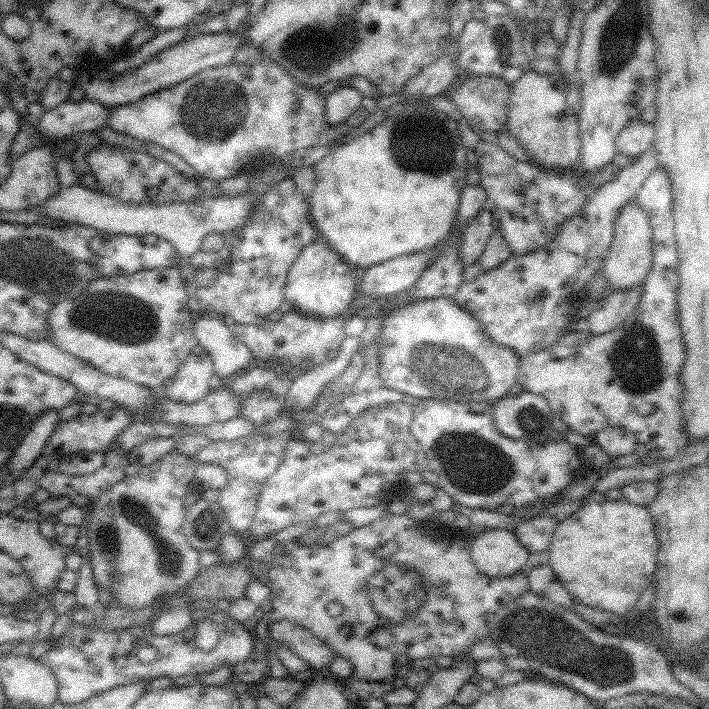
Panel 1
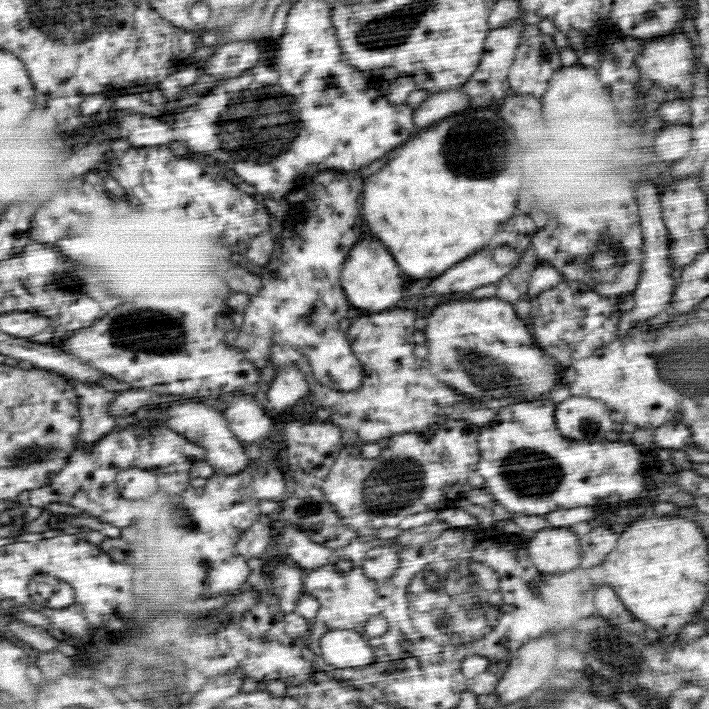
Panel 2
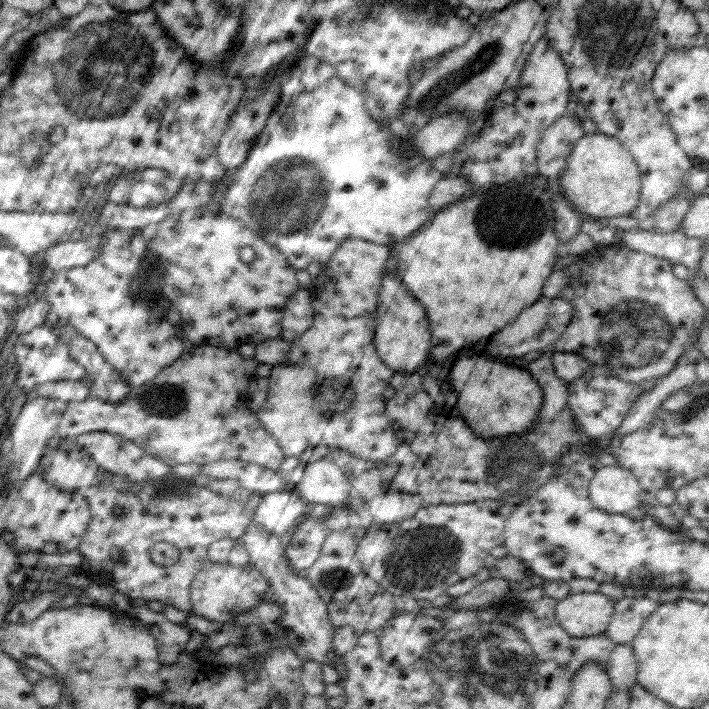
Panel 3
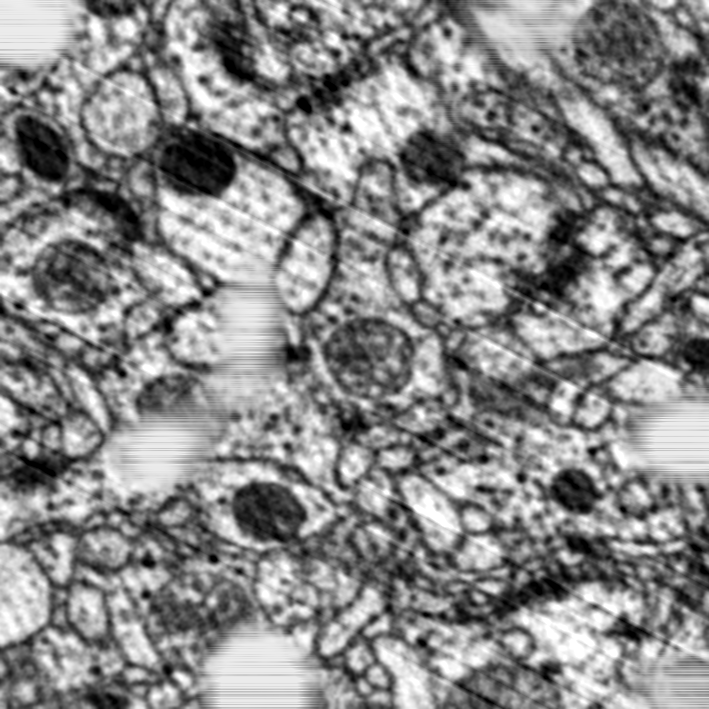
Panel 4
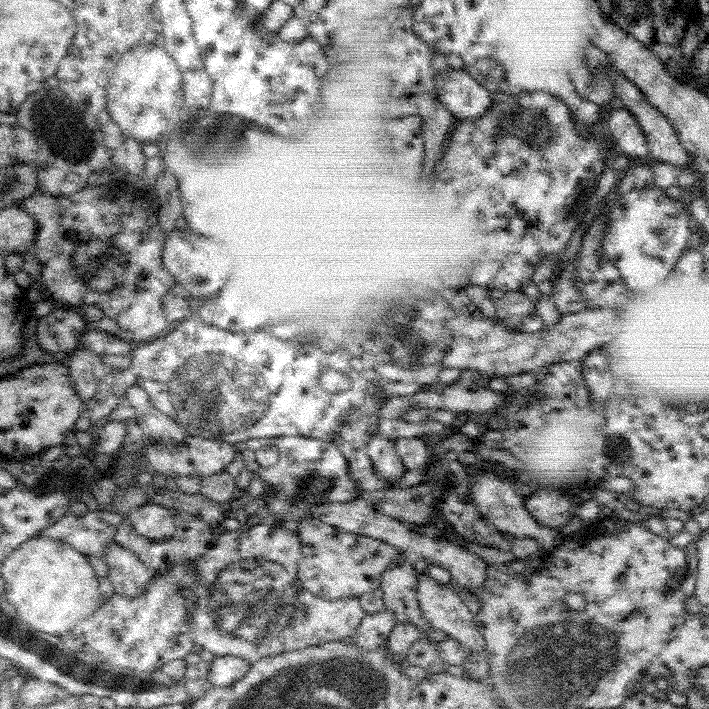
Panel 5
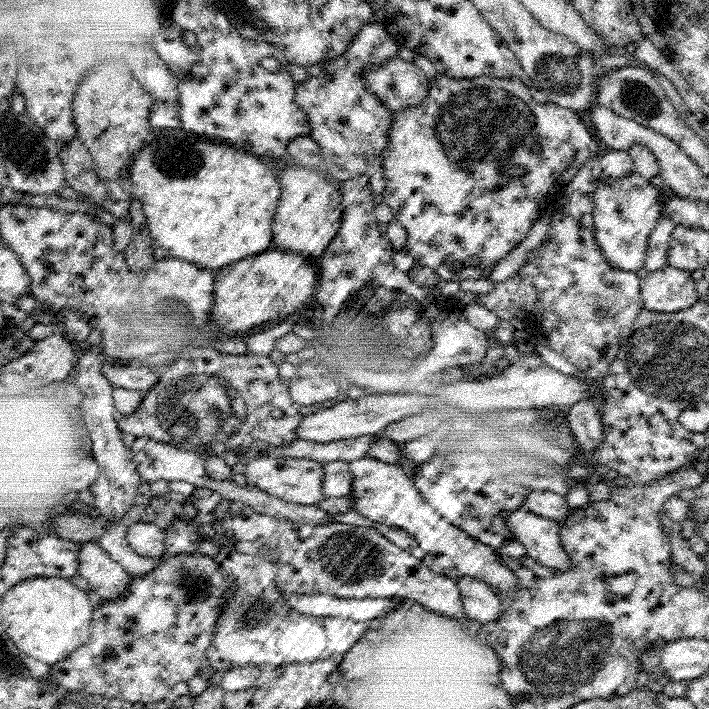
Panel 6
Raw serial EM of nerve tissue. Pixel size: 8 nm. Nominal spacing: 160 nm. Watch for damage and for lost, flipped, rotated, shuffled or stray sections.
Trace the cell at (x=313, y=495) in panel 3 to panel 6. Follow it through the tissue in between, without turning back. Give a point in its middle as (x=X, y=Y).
(x=381, y=492)

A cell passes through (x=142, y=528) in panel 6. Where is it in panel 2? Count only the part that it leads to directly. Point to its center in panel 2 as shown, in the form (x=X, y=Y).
(x=554, y=551)

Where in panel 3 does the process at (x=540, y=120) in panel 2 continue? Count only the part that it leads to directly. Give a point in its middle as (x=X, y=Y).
(x=568, y=224)

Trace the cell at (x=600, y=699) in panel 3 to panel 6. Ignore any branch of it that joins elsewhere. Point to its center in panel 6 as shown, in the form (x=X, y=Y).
(x=107, y=578)

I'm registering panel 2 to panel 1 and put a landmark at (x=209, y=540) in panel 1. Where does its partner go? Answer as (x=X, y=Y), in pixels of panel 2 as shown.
(x=266, y=555)

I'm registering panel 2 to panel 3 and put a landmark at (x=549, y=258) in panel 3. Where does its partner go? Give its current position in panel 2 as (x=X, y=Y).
(x=520, y=185)

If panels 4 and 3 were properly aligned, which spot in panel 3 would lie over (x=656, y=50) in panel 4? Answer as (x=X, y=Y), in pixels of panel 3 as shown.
(x=66, y=71)

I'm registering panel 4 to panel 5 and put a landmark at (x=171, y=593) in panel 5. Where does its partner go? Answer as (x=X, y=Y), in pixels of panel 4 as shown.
(x=119, y=610)

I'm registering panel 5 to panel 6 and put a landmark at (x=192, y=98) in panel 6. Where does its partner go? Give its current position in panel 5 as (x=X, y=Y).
(x=230, y=81)

